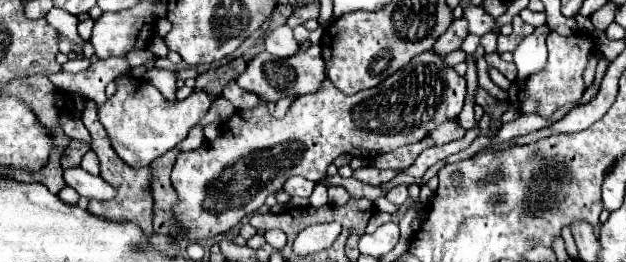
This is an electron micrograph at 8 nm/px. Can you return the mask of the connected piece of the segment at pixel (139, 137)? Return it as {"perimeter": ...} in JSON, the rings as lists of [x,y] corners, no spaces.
{"perimeter":[[[118,78],[114,96],[98,106],[98,120],[102,122],[114,152],[132,168],[148,166],[154,158],[166,154],[186,138],[190,127],[200,121],[214,98],[204,91],[194,91],[183,101],[170,102],[146,80]]]}

